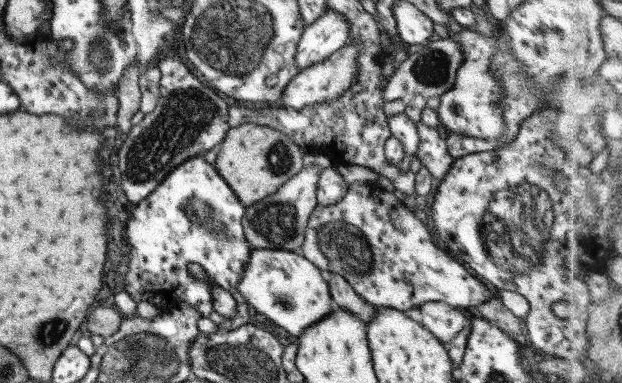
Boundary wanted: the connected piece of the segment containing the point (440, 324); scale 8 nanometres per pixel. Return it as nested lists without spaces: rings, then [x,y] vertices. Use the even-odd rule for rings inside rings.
[[[424,301],[416,306],[420,324],[443,344],[450,342],[464,327],[466,318],[453,306],[443,302]]]

